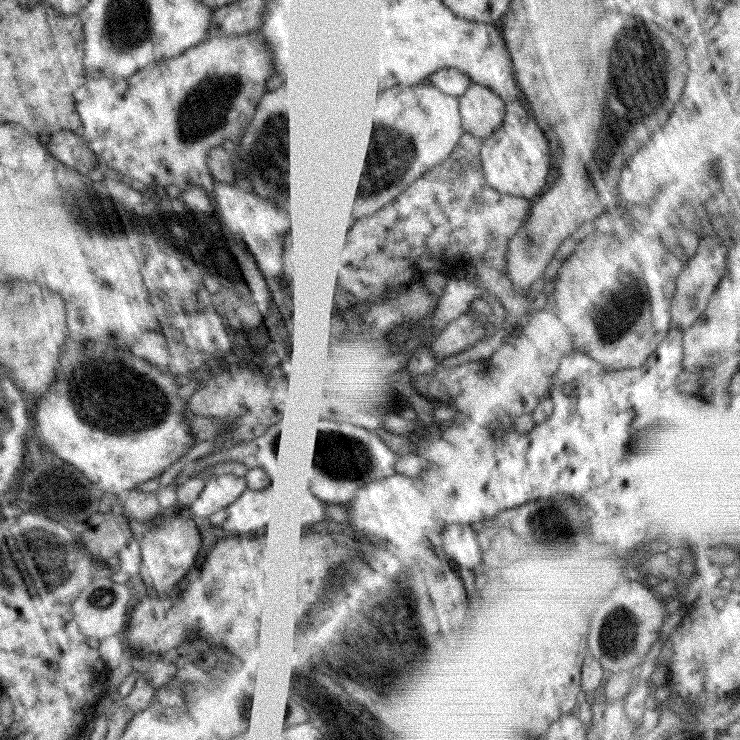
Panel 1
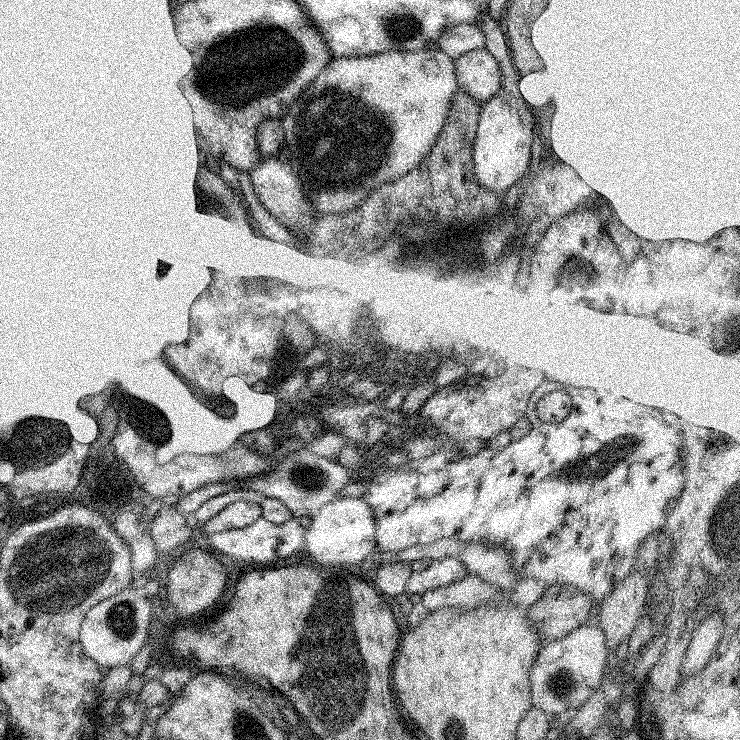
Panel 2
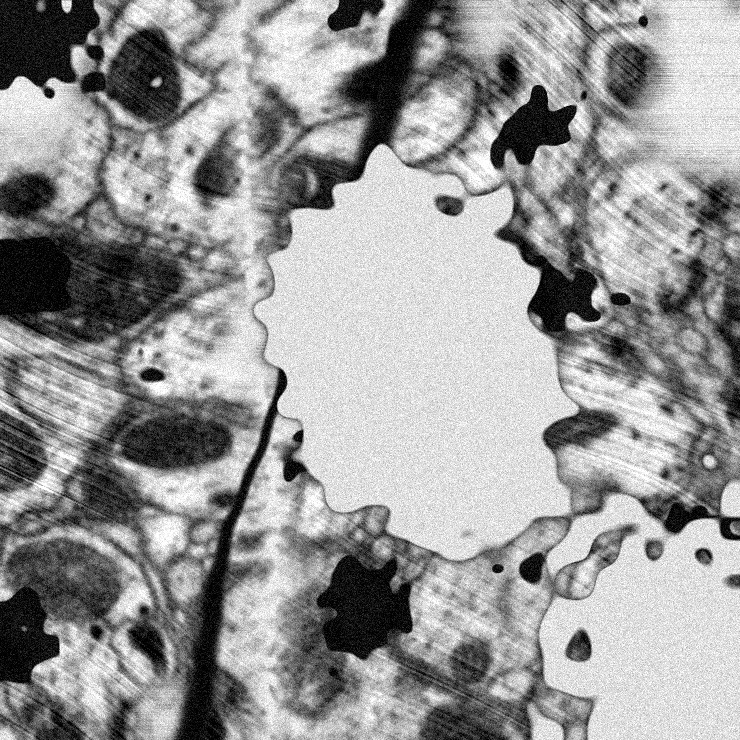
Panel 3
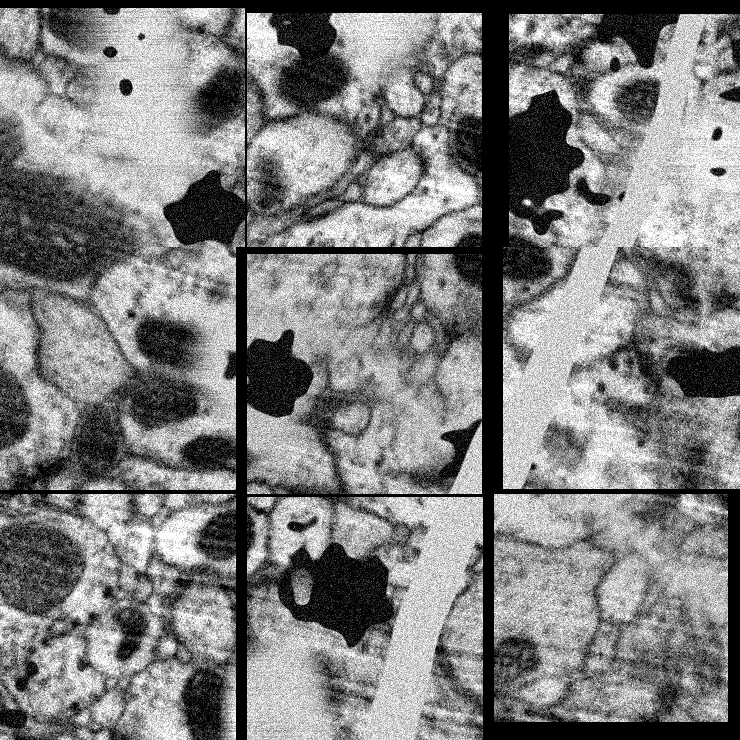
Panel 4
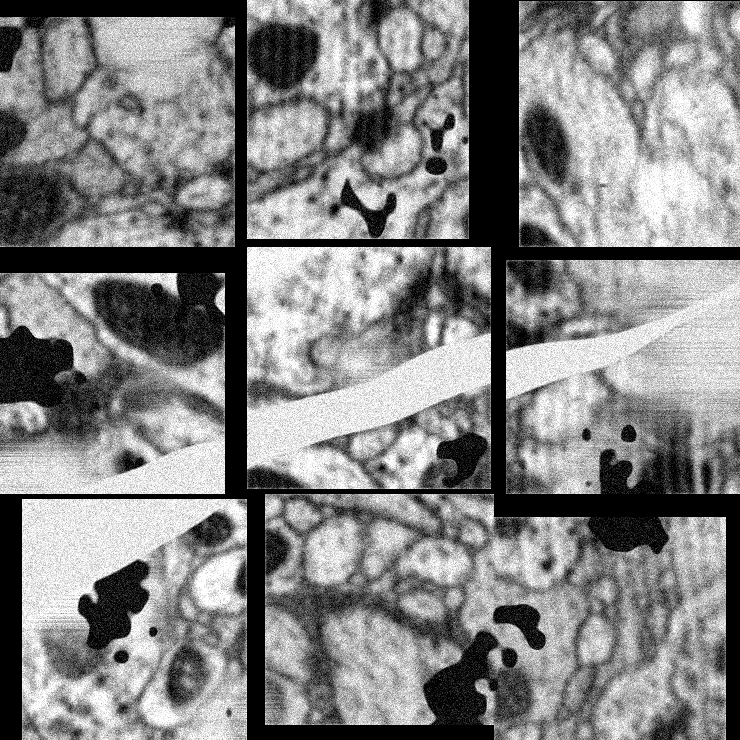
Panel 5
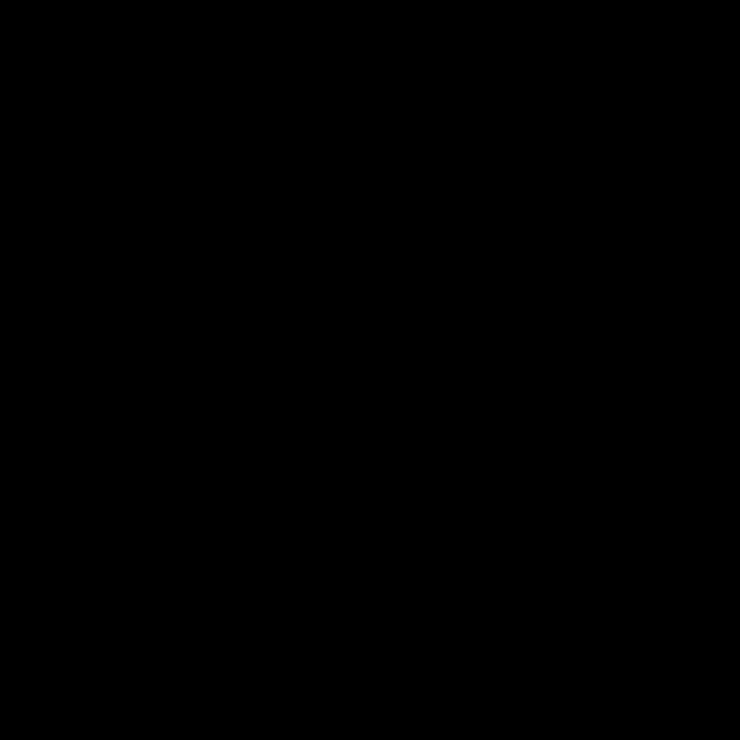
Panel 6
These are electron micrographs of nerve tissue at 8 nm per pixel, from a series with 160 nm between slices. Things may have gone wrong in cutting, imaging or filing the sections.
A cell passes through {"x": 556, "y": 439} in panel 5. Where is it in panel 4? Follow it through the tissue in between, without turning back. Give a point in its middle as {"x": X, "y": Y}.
{"x": 605, "y": 322}

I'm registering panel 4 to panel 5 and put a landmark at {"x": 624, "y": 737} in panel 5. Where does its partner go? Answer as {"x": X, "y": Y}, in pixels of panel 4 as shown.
{"x": 648, "y": 687}

